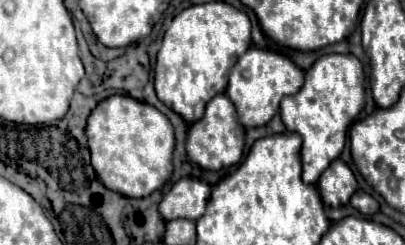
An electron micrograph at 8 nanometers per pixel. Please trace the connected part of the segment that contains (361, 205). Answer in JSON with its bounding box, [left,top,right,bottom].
[350,191,380,215]

